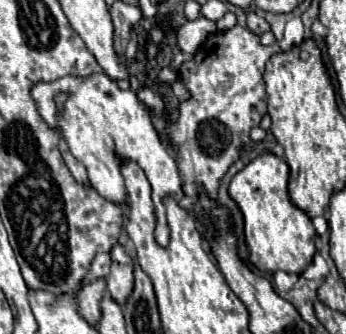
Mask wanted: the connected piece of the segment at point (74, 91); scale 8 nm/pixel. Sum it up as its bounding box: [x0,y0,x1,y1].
[32,73,182,247]

